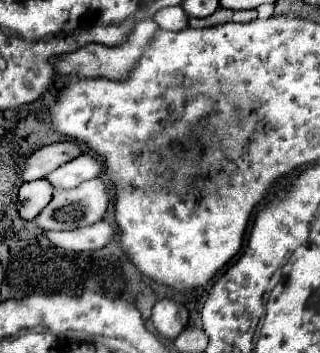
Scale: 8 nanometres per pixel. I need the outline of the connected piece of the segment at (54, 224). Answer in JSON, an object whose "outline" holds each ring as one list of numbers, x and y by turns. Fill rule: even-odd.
{"outline":[[88,180,72,190,58,190,38,214,36,224,44,230,74,230,98,222,110,204,110,188,100,180]]}

